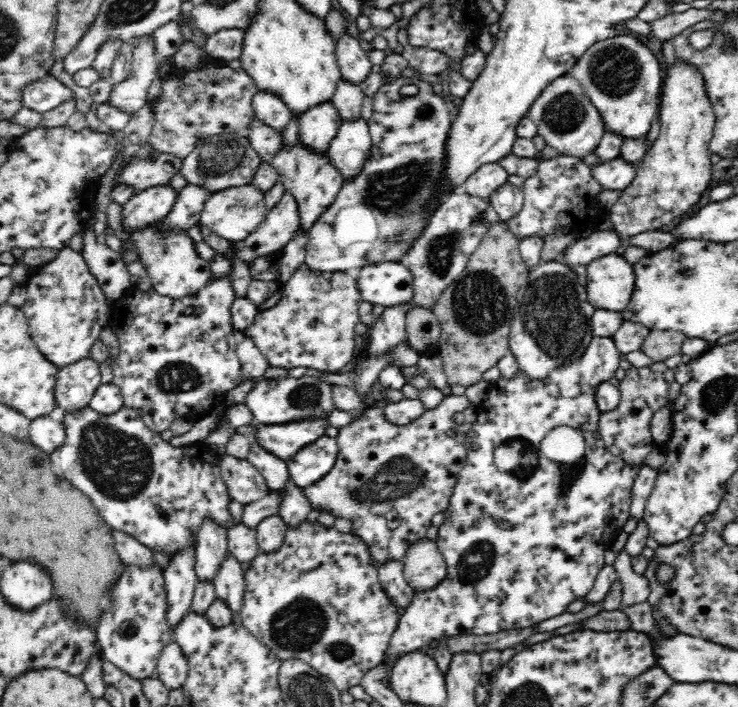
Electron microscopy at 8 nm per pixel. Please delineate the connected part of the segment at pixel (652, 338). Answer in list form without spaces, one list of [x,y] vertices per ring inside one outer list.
[[[677,330],[650,331],[639,350],[644,352],[652,362],[664,362],[670,356],[681,353],[681,344],[685,338],[686,336]]]

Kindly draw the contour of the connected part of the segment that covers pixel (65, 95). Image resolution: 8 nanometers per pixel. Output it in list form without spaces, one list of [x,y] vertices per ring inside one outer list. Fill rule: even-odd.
[[[52,76],[38,80],[38,82],[32,82],[24,88],[24,92],[25,107],[40,112],[40,114],[66,105],[75,98],[72,89]]]

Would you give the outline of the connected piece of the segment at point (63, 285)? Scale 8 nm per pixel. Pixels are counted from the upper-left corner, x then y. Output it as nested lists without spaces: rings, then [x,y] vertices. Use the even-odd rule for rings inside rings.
[[[69,246],[60,249],[50,262],[33,268],[24,282],[27,298],[21,309],[27,318],[29,333],[42,356],[59,370],[88,357],[92,345],[99,339],[99,332],[107,321],[110,303],[97,279],[90,274],[81,253]]]

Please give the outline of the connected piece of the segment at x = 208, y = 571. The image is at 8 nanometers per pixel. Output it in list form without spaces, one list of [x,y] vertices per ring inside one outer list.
[[[204,520],[198,540],[194,546],[194,573],[198,583],[214,583],[218,570],[229,554],[227,530],[216,526],[211,520]]]

